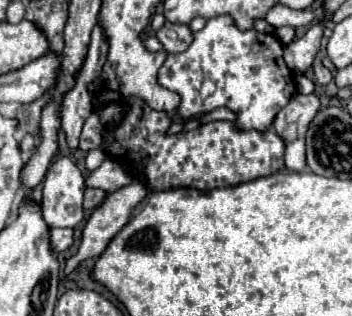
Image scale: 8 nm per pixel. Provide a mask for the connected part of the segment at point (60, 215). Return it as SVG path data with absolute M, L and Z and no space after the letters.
M58 157L46 173L42 187L42 217L50 229L74 227L84 219L84 175L68 159Z

